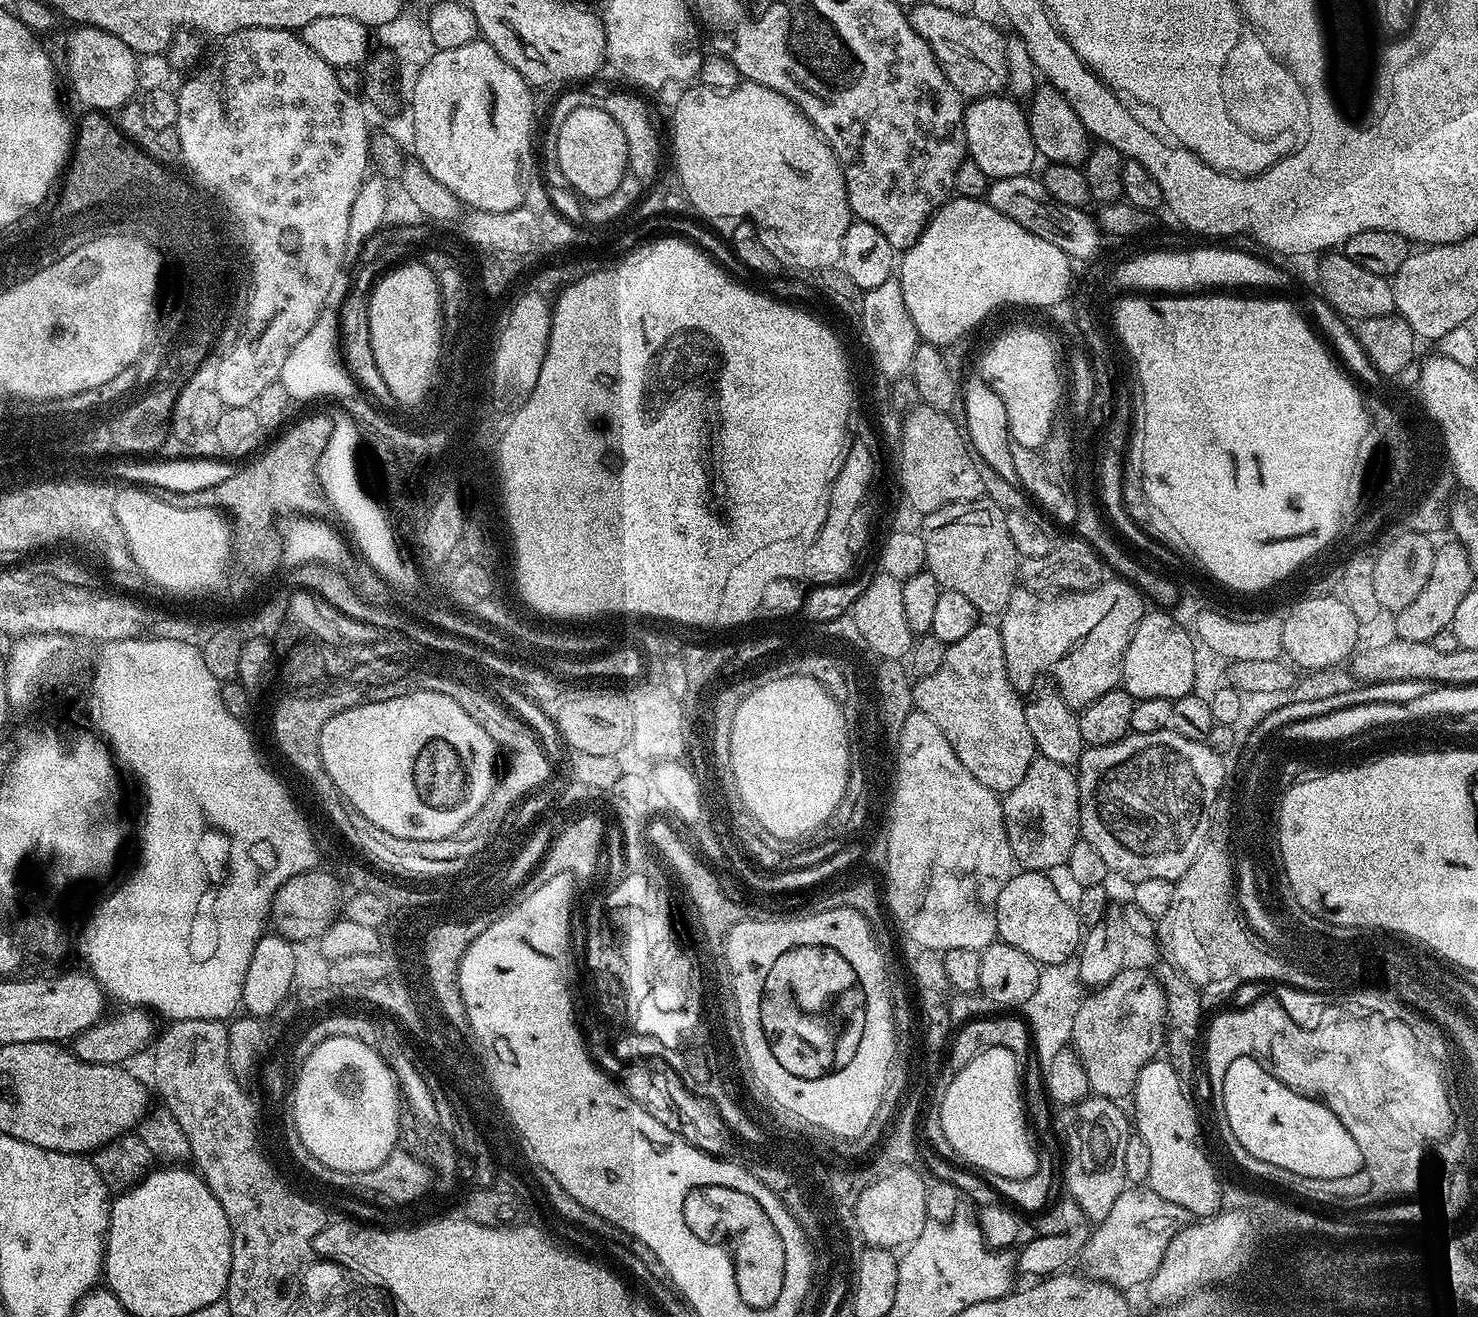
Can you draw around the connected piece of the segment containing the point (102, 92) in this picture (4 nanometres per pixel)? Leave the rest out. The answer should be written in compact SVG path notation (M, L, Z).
M80 26L75 31L76 33L66 40L68 63L66 76L68 80L72 79L72 88L76 91L77 98L85 104L83 107L88 110L122 109L137 95L135 92L138 92L140 66L137 53L132 52L130 46L126 46L126 42L122 42L122 38L114 38L114 34L106 34L106 30Z

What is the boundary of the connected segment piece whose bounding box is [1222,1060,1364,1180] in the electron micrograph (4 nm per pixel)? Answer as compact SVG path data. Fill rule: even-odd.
M1236 1060L1236 1064L1232 1064L1232 1072L1228 1072L1228 1084L1224 1084L1222 1099L1228 1100L1226 1118L1232 1139L1241 1143L1254 1158L1272 1162L1311 1180L1345 1180L1350 1174L1361 1171L1364 1167L1358 1142L1354 1142L1354 1138L1342 1126L1338 1117L1331 1115L1318 1102L1301 1099L1292 1092L1284 1092L1284 1088L1276 1084L1276 1080L1268 1080L1268 1076L1264 1076L1264 1072L1256 1068L1256 1064L1248 1064L1248 1060Z

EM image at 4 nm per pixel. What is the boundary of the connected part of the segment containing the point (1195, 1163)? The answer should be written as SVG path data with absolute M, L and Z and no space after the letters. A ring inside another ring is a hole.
M1157 1058L1149 1062L1138 1074L1130 1103L1136 1107L1134 1128L1150 1149L1152 1179L1150 1187L1166 1202L1190 1210L1193 1217L1209 1218L1220 1212L1222 1184L1216 1181L1213 1161L1196 1152L1196 1127L1192 1112L1188 1112L1190 1098L1178 1074L1168 1065L1167 1059Z

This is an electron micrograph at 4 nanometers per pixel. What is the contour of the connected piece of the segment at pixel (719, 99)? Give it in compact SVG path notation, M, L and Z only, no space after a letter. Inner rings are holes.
M741 82L728 92L716 92L713 88L703 86L688 86L684 90L680 101L676 104L676 109L672 112L672 152L676 155L676 172L680 175L681 186L684 187L683 195L686 200L686 195L688 195L693 210L701 212L704 216L709 216L712 220L724 220L727 216L734 216L733 218L751 221L754 225L764 224L764 228L768 228L768 232L772 232L772 244L776 244L776 252L784 252L784 256L792 256L792 260L796 260L796 265L823 264L825 268L839 265L842 254L842 238L846 238L846 230L854 219L848 201L844 171L836 160L832 148L817 132L816 127L804 117L800 107L794 102L790 102L782 94L778 94L778 90L770 90L766 86L751 82Z

